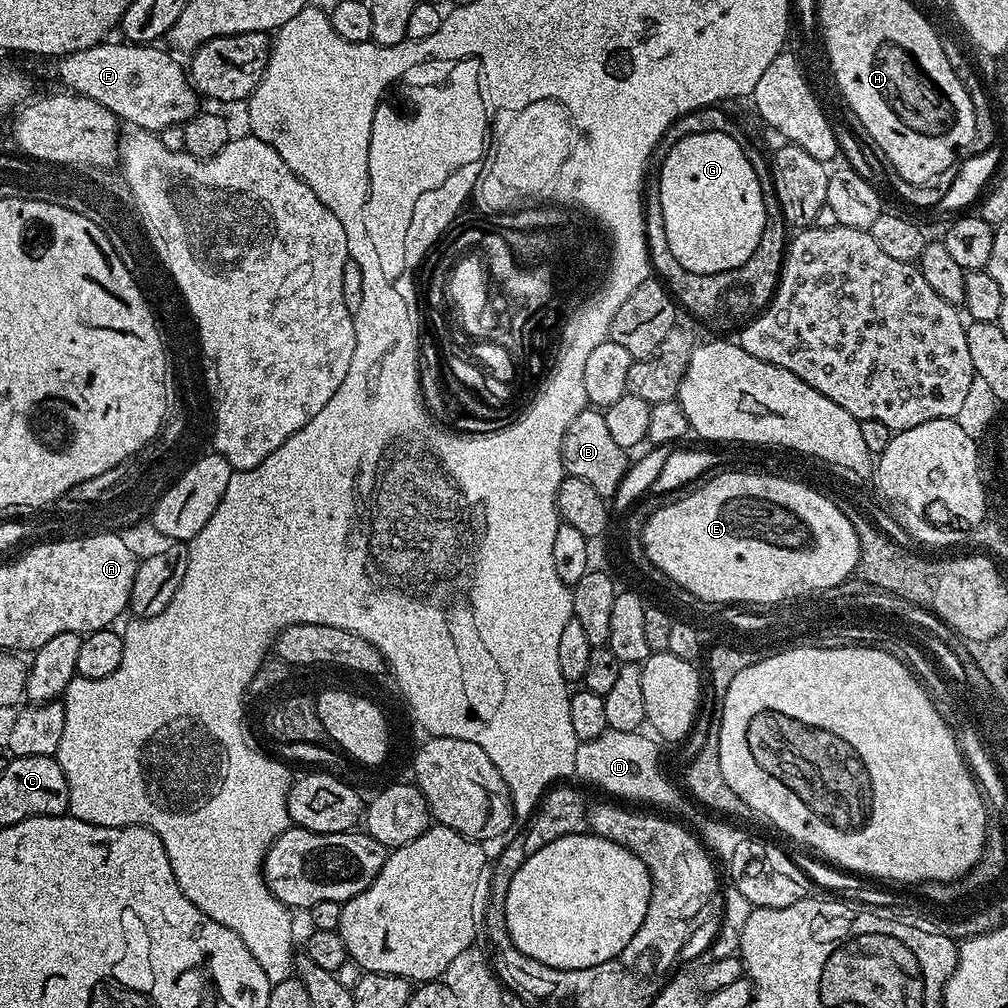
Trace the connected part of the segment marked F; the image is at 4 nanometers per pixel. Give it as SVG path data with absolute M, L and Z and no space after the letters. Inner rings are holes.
M105 42L98 46L90 46L86 50L78 50L69 56L61 56L55 61L56 76L65 84L69 93L78 96L89 96L94 102L106 106L115 114L116 119L132 128L141 128L147 132L159 134L166 126L185 124L198 111L198 92L183 63L175 60L177 57L171 51L163 52L160 46L151 44L129 44Z

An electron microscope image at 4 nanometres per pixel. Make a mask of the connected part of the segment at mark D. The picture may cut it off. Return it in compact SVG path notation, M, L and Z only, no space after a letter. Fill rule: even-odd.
M609 730L598 738L577 743L576 757L574 758L575 775L577 777L581 776L584 780L589 780L594 787L601 788L602 791L609 792L612 798L619 798L624 802L641 800L644 803L641 805L644 806L652 806L648 804L674 803L676 800L676 788L668 781L667 774L660 769L660 752L656 749L657 741L651 735L648 735L649 737L644 735L643 731L614 732Z

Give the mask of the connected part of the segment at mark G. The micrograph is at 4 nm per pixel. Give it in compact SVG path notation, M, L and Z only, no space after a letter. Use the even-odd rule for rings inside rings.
M703 132L702 134L690 134L664 153L663 160L659 161L658 179L660 181L660 201L662 202L662 222L666 226L666 242L670 242L670 254L678 258L678 263L686 270L690 270L699 276L713 276L726 270L734 270L742 266L758 250L758 242L762 238L762 230L766 226L766 202L762 202L762 186L758 186L758 174L754 174L754 166L750 166L747 147L735 136L725 132Z

